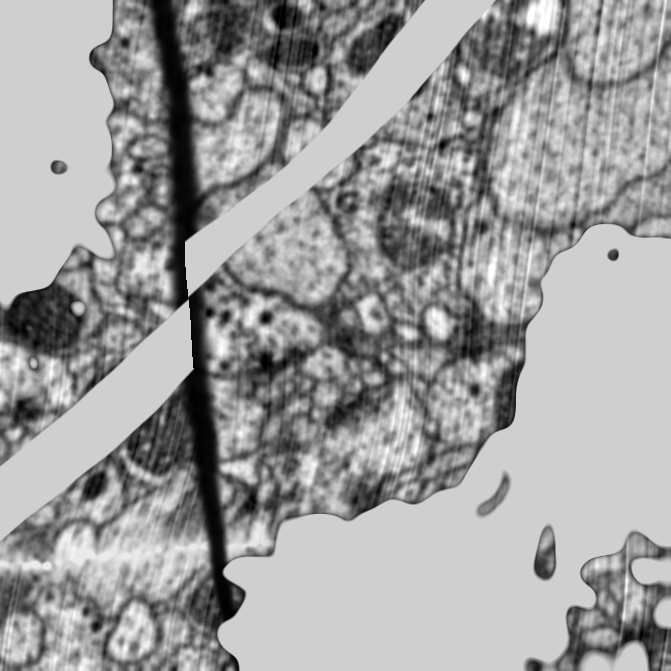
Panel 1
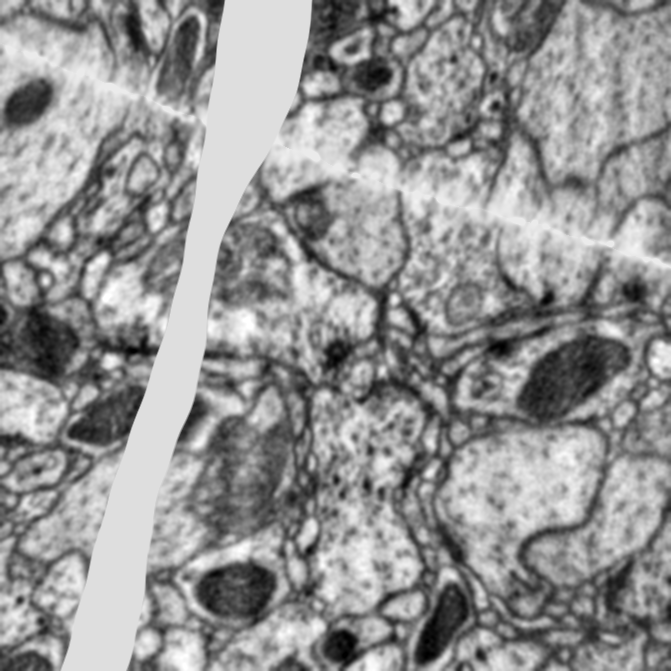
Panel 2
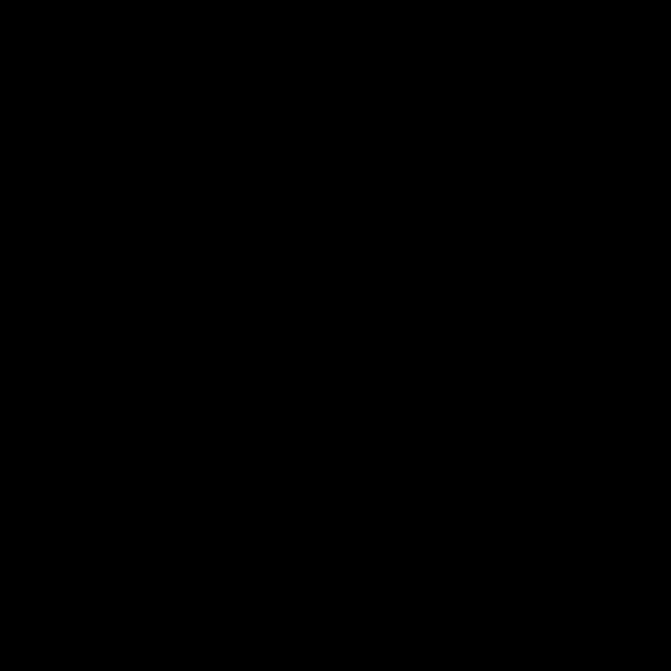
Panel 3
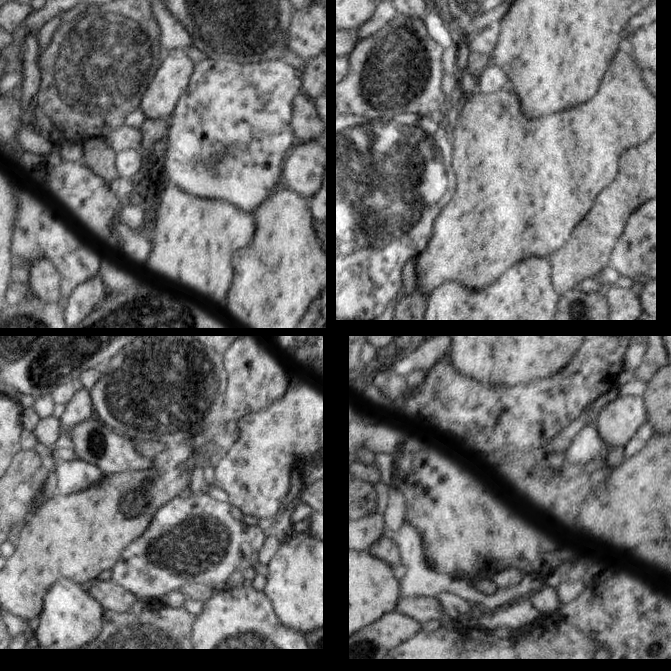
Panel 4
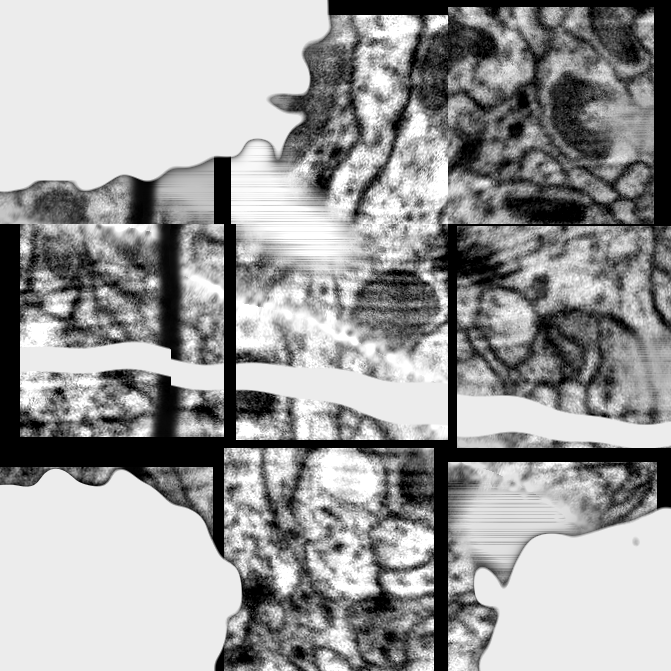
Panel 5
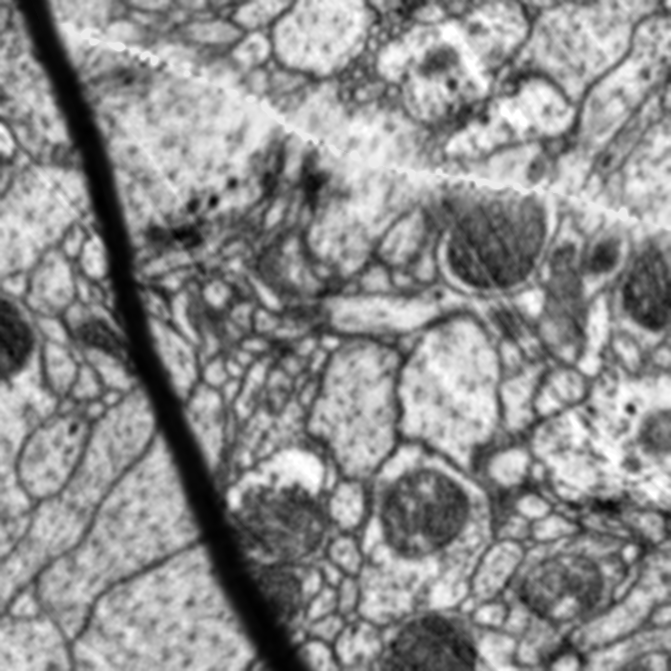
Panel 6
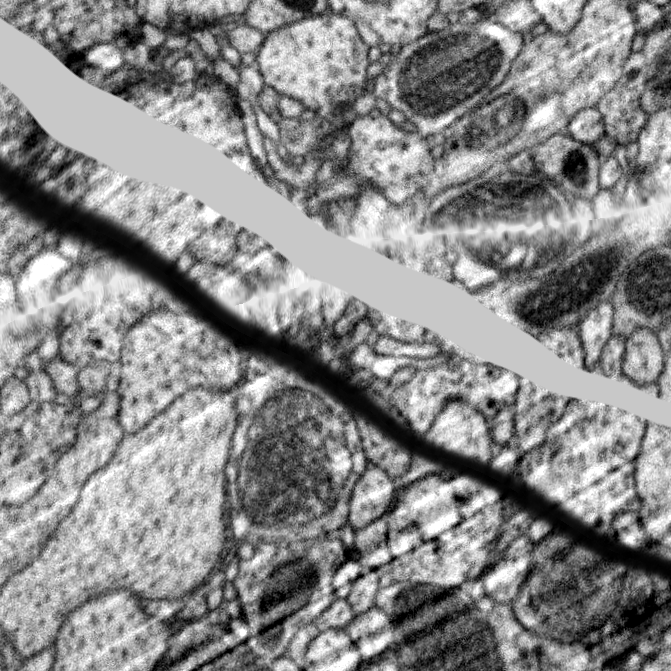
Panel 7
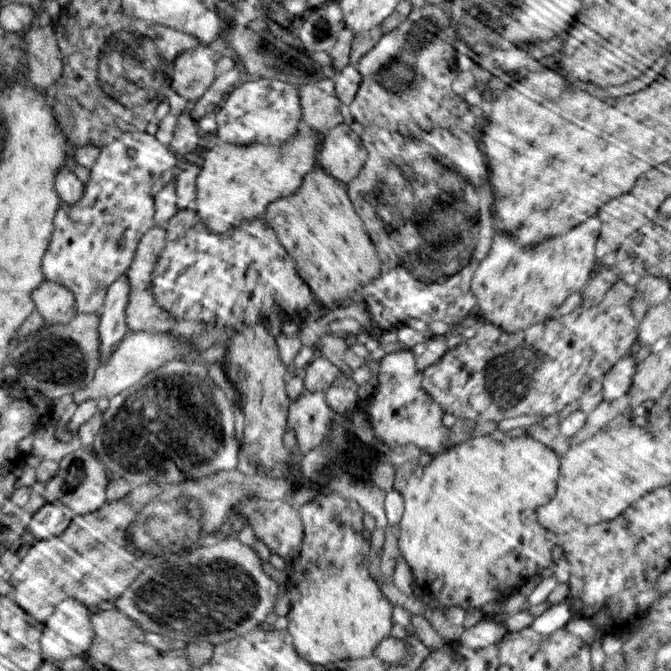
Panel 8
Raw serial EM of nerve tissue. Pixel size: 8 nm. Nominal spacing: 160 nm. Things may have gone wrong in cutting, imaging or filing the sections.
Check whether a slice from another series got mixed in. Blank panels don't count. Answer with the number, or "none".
5

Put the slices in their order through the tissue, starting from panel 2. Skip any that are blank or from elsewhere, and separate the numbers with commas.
2, 1, 8, 7, 4, 6

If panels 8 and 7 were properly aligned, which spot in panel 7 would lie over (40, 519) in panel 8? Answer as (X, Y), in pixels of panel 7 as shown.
(606, 124)

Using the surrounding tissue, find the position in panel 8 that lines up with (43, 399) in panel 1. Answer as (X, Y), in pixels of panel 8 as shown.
(60, 430)

